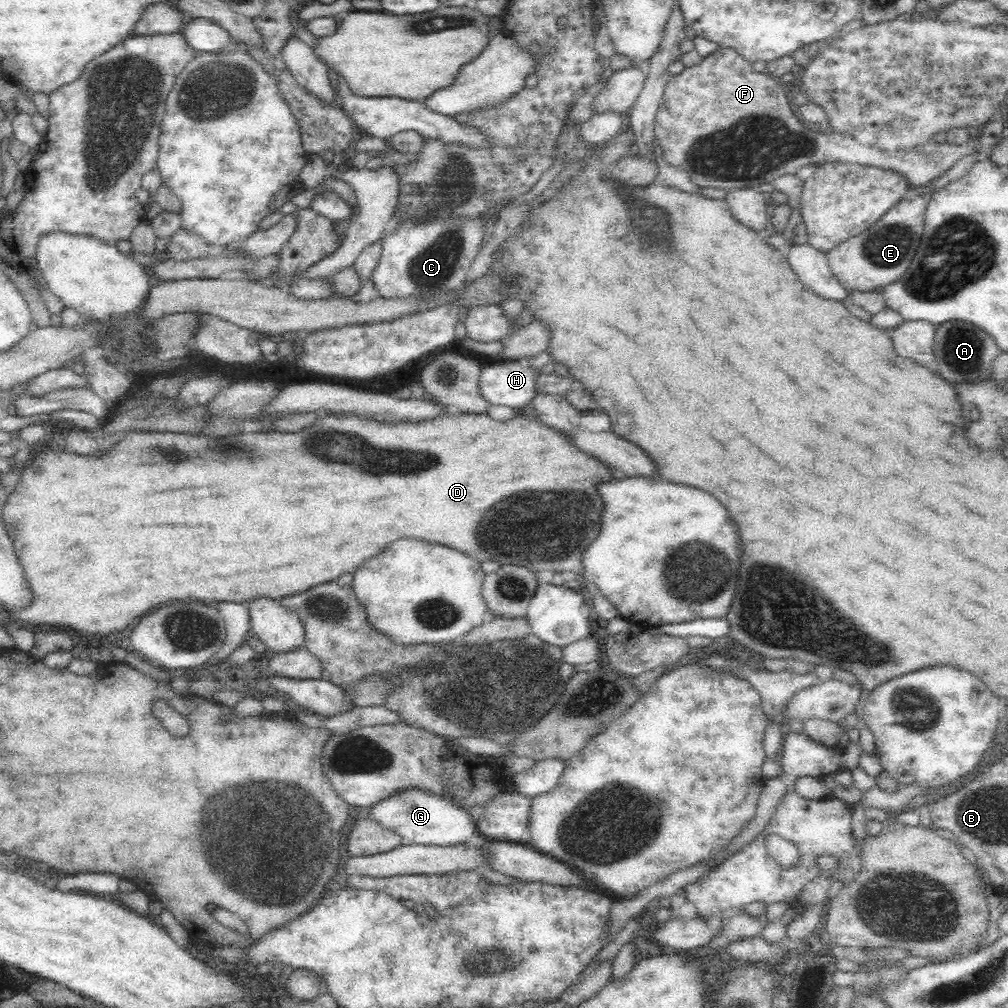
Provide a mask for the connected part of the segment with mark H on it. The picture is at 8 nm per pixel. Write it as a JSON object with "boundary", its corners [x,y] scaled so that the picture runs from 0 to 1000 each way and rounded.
{"boundary":[[[497,356],[478,367],[476,382],[488,402],[501,402],[512,408],[522,406],[536,390],[534,375],[538,373],[523,356]]]}

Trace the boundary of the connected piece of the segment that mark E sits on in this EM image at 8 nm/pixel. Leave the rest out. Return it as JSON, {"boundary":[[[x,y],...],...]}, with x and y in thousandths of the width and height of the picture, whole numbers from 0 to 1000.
{"boundary":[[[917,192],[897,196],[853,232],[837,236],[825,244],[818,253],[833,282],[840,287],[867,289],[868,286],[889,280],[901,268],[913,244],[921,201],[922,197]]]}

